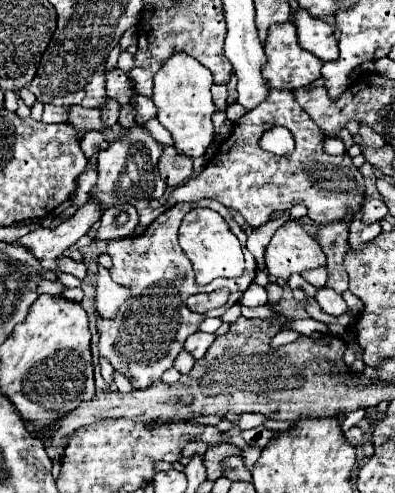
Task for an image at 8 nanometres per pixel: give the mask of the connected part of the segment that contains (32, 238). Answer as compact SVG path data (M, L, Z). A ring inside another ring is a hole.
M89 197L89 201L71 219L61 223L57 229L37 227L35 231L21 237L19 243L29 247L45 269L61 275L53 259L61 257L65 249L75 245L75 241L79 241L89 231L89 227L101 219L101 215L103 215L103 209L99 201L95 201L95 197Z

